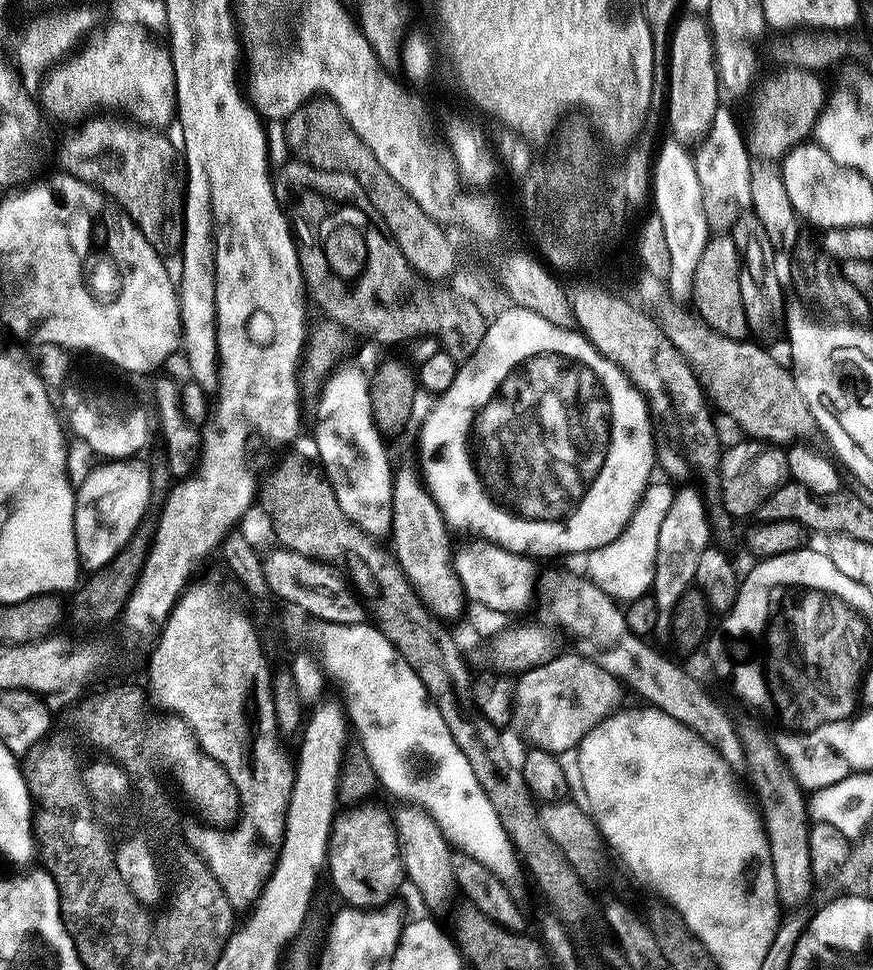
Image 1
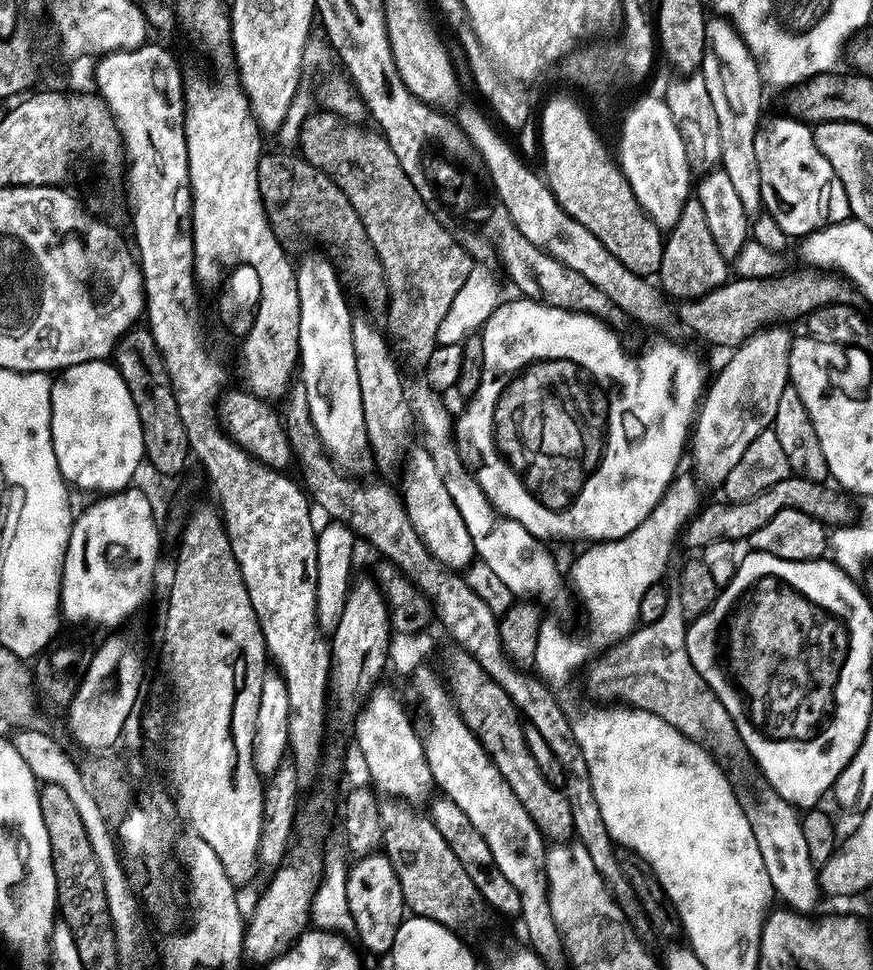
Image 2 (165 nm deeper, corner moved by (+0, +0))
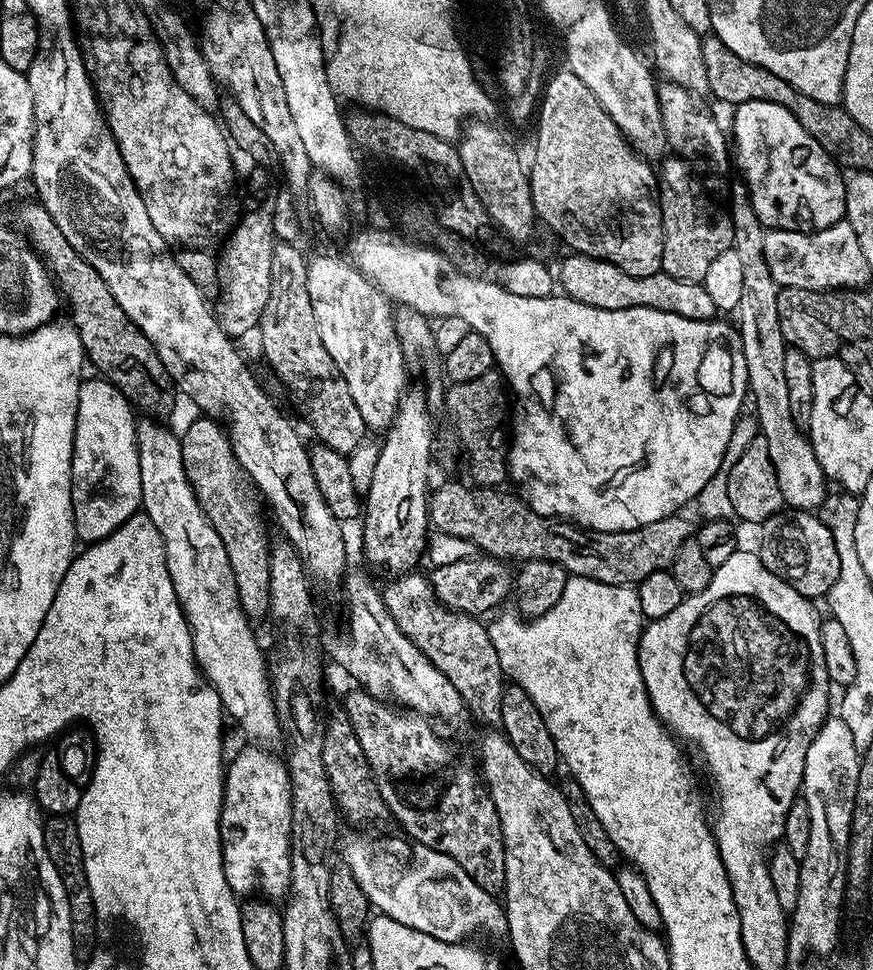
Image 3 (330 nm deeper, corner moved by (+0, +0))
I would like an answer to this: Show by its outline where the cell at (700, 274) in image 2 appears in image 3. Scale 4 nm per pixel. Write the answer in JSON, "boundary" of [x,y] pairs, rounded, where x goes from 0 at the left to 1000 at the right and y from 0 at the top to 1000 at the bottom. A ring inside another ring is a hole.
{"boundary":[[[770,159],[756,171],[754,201],[761,242],[756,279],[772,287],[805,290],[809,278],[813,278],[818,266],[822,266],[822,262],[827,262],[833,256],[840,255],[841,233],[835,220],[828,213],[825,215],[806,199],[806,194],[802,191],[803,182],[792,169]]]}

